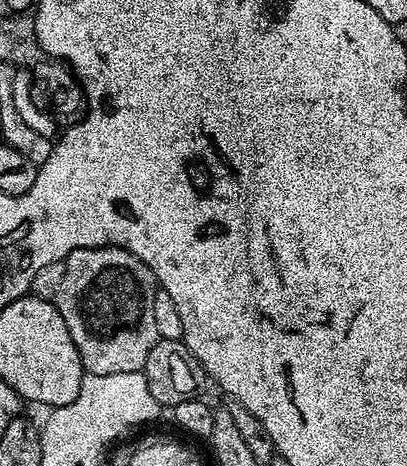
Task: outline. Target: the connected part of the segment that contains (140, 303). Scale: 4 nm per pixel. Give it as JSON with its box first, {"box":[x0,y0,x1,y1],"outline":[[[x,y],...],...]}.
{"box":[53,248,159,374],"outline":[[[78,248],[73,250],[73,254],[69,254],[67,259],[63,261],[65,266],[65,279],[61,282],[61,290],[57,290],[53,301],[58,308],[61,318],[65,318],[65,326],[69,326],[69,338],[73,338],[73,346],[77,346],[77,354],[83,363],[84,373],[87,374],[129,374],[130,372],[142,372],[145,362],[149,358],[149,350],[153,350],[153,346],[159,341],[157,334],[157,322],[153,318],[153,298],[157,291],[155,276],[149,270],[149,266],[145,266],[145,262],[141,262],[133,254],[129,254],[120,248]]]}

